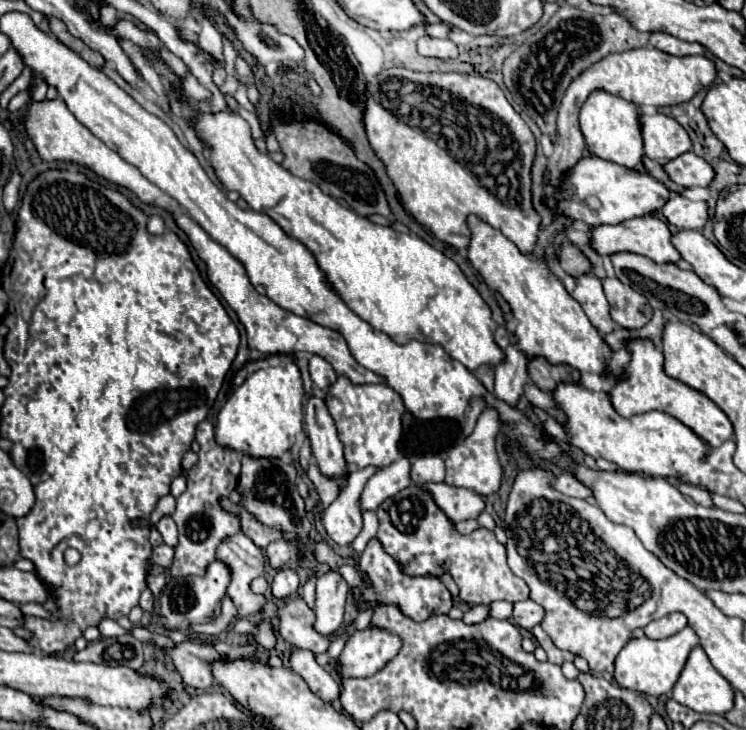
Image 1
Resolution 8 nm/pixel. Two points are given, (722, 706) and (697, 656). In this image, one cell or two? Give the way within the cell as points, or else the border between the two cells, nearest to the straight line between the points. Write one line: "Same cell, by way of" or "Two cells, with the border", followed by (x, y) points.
Same cell, by way of (723, 687)

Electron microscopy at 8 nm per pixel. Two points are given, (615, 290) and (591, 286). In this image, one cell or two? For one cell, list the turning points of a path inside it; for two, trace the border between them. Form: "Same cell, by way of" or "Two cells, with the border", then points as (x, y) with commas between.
Two cells, with the border (603, 281), (603, 289), (610, 305), (610, 316), (618, 326)

